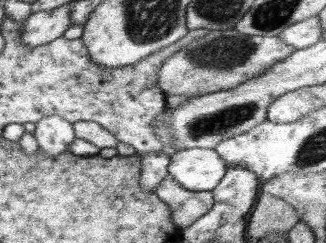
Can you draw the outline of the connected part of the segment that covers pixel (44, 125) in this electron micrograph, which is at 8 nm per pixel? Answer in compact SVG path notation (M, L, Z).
M49 115L37 121L35 125L33 135L46 155L55 156L69 151L69 145L75 138L73 124L59 115Z

